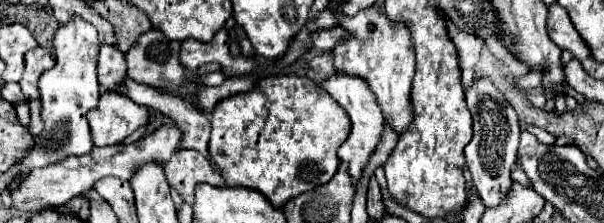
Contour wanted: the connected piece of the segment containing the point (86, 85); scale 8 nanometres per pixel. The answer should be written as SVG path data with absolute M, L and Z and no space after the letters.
M70 18L66 24L58 24L54 32L54 52L56 66L46 70L40 78L40 100L42 100L42 120L44 132L34 136L34 146L26 158L22 158L16 168L16 176L28 174L32 168L42 168L54 162L64 160L70 154L86 154L92 150L94 142L90 138L90 128L86 114L94 106L98 106L100 86L96 78L96 58L98 58L100 42L98 32L84 18Z

